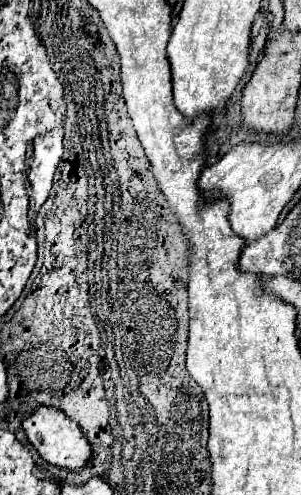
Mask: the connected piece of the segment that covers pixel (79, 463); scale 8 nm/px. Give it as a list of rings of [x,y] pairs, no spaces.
[[[39,406],[25,422],[23,422],[25,434],[29,438],[29,442],[37,448],[39,456],[59,468],[65,468],[67,472],[79,472],[85,466],[91,464],[93,460],[93,448],[89,444],[89,440],[85,440],[85,434],[81,432],[81,428],[71,422],[61,410],[57,408],[43,408]]]

